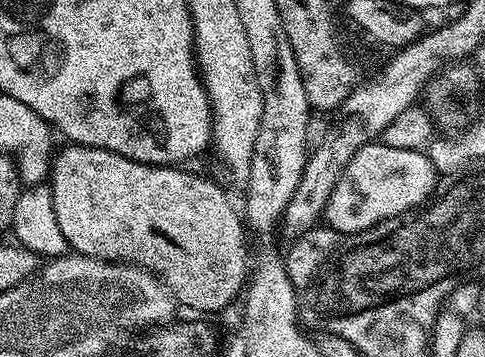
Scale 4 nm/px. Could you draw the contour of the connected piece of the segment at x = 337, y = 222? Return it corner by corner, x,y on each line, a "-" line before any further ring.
382,142
366,144
348,162
345,178
337,182
322,219
335,233
352,236
422,204
434,193
435,178
437,171
426,151
401,150

